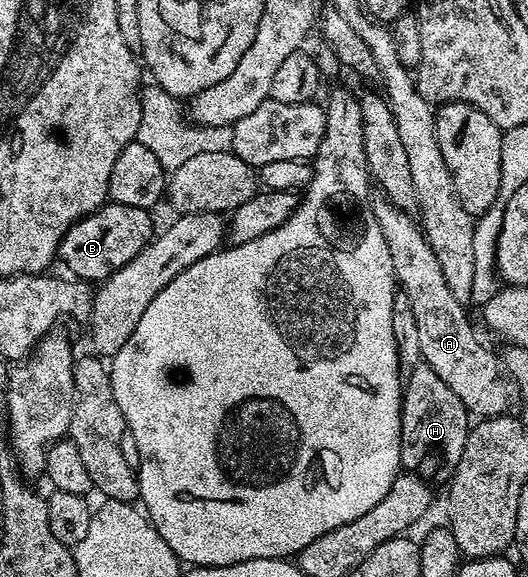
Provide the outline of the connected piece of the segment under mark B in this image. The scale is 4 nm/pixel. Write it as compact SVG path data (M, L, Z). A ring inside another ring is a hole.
M111 202L105 203L96 209L91 216L85 216L84 219L69 230L62 238L60 243L60 251L58 253L62 264L74 270L76 280L80 282L103 282L110 274L114 274L122 266L126 266L126 262L130 262L147 244L152 241L154 229L152 229L152 220L149 211L144 208L131 208L130 206L122 206Z

